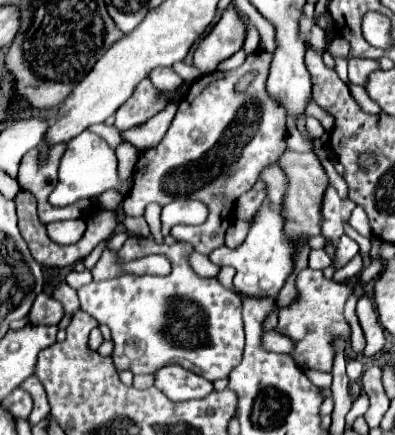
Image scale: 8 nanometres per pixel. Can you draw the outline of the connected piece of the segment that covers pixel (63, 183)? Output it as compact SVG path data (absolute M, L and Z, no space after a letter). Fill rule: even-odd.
M86 130L80 136L70 140L68 150L64 152L64 156L60 160L58 186L50 194L50 200L56 206L64 206L64 204L74 204L76 200L82 200L82 198L100 196L106 190L116 190L124 196L130 192L130 188L132 188L132 178L128 178L128 180L118 178L118 160L116 160L116 154L112 152L112 148L108 146L108 142L104 138L100 138L98 134Z

